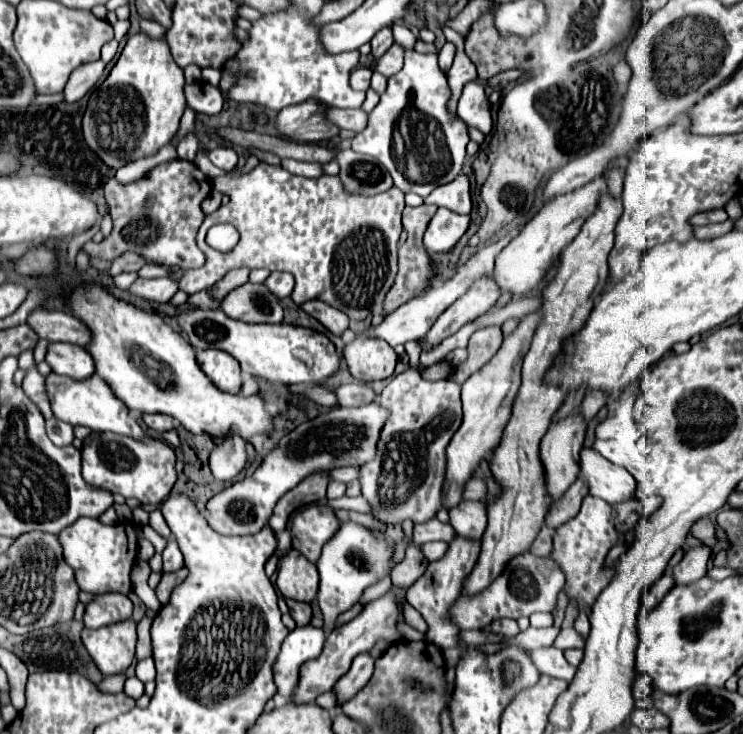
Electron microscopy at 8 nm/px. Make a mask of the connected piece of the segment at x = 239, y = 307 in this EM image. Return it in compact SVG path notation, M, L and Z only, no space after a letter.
M245 283L233 289L223 301L221 311L231 319L245 323L281 323L283 309L279 299L263 285Z

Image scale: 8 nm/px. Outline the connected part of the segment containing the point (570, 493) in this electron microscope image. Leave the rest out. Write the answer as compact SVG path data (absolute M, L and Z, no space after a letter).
M579 477L565 493L565 497L553 507L553 511L549 513L549 519L547 519L547 525L549 527L559 527L563 525L565 521L569 521L573 515L577 515L579 507L581 507L581 501L583 497L589 495L589 487L585 485L585 479Z

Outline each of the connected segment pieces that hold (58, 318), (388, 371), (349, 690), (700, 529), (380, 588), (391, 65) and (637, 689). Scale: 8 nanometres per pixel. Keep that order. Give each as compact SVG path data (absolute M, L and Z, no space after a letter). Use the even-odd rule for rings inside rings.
M37 309L29 321L27 321L33 331L47 339L49 343L63 341L63 343L73 343L79 347L87 347L93 339L91 329L77 317L61 311L47 311L47 309Z
M359 335L353 343L345 345L343 359L349 373L363 383L389 379L393 375L397 353L383 339L369 339Z
M369 653L357 655L351 669L333 687L333 691L337 693L337 701L343 703L345 699L351 699L361 687L365 687L373 675L373 667L375 667L375 657L371 657Z
M701 519L701 523L697 521L695 525L693 525L693 535L703 543L703 545L707 545L707 547L715 547L717 545L717 535L715 535L715 525L709 521L709 519Z
M388 575L384 579L378 581L376 584L368 587L362 594L359 603L362 605L370 603L371 601L384 595L389 590L389 588L391 588L391 586L391 577Z
M393 43L391 49L381 59L377 59L371 69L385 75L385 77L391 77L401 67L403 67L403 47L399 43Z
M637 673L635 681L633 681L633 695L635 695L635 699L649 699L651 697L651 689L653 689L653 681L649 679L649 675Z

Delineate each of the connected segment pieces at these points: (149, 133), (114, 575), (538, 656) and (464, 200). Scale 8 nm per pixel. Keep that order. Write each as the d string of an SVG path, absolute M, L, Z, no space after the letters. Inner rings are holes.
M143 31L131 35L109 77L99 85L97 97L89 99L83 115L87 145L111 169L157 153L179 129L181 115L187 107L183 85L183 69L171 57L165 39L151 39Z
M81 517L71 527L59 533L65 561L75 569L75 579L81 591L93 595L101 593L129 593L131 569L137 559L137 527L133 523L105 525L93 517Z
M543 647L539 649L537 653L533 653L533 663L539 667L539 669L547 669L547 675L551 677L557 677L557 679L565 679L567 683L573 681L577 669L567 665L565 657L563 657L563 651L557 649L557 647Z
M461 173L451 183L441 185L431 191L429 197L425 197L427 205L447 207L455 213L469 213L471 211L471 193L469 193L469 179Z

